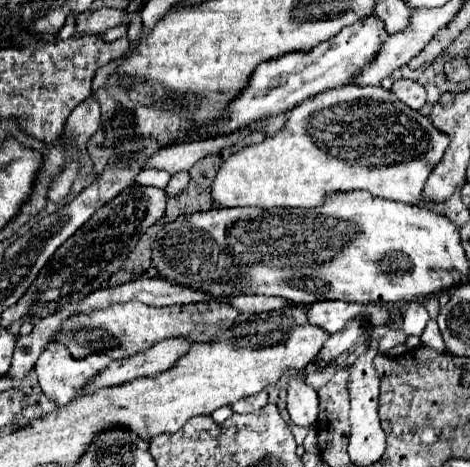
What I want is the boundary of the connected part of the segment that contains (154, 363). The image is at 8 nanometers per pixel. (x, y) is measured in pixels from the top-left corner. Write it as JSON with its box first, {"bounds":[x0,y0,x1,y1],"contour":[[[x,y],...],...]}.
{"bounds":[80,339,190,395],"contour":[[[166,339],[150,351],[126,357],[126,359],[112,359],[84,389],[80,395],[92,395],[98,389],[112,387],[112,385],[122,385],[128,381],[134,381],[136,377],[142,375],[156,375],[158,371],[170,369],[180,355],[184,355],[190,347],[188,339]]]}

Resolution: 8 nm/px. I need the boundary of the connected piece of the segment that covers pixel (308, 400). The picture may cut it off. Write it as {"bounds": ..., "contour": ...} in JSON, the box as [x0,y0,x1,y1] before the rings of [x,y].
{"bounds":[288,379,318,427],"contour":[[[290,379],[288,385],[288,413],[298,427],[312,427],[318,417],[318,395],[300,379]]]}

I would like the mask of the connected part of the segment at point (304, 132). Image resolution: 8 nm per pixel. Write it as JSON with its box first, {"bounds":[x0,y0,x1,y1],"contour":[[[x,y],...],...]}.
{"bounds":[212,85,450,207],"contour":[[[344,85],[340,89],[322,91],[316,99],[306,99],[292,109],[288,125],[282,133],[266,137],[258,145],[244,147],[232,153],[220,167],[212,199],[216,207],[320,207],[332,193],[346,193],[354,189],[370,191],[378,197],[418,203],[428,175],[440,163],[446,147],[450,145],[448,135],[440,133],[430,117],[426,119],[420,111],[410,109],[396,99],[392,91],[384,87],[356,87]]]}

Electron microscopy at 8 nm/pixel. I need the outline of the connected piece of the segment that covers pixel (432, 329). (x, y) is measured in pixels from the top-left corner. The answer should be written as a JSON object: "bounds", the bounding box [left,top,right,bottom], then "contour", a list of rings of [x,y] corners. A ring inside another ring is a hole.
{"bounds":[420,319,446,351],"contour":[[[434,319],[428,321],[428,325],[426,325],[426,329],[424,329],[424,333],[422,333],[420,339],[422,339],[422,345],[426,345],[426,347],[438,349],[438,351],[446,351],[446,343],[444,343],[442,333],[440,333],[440,329],[438,329],[438,325],[436,325]]]}

